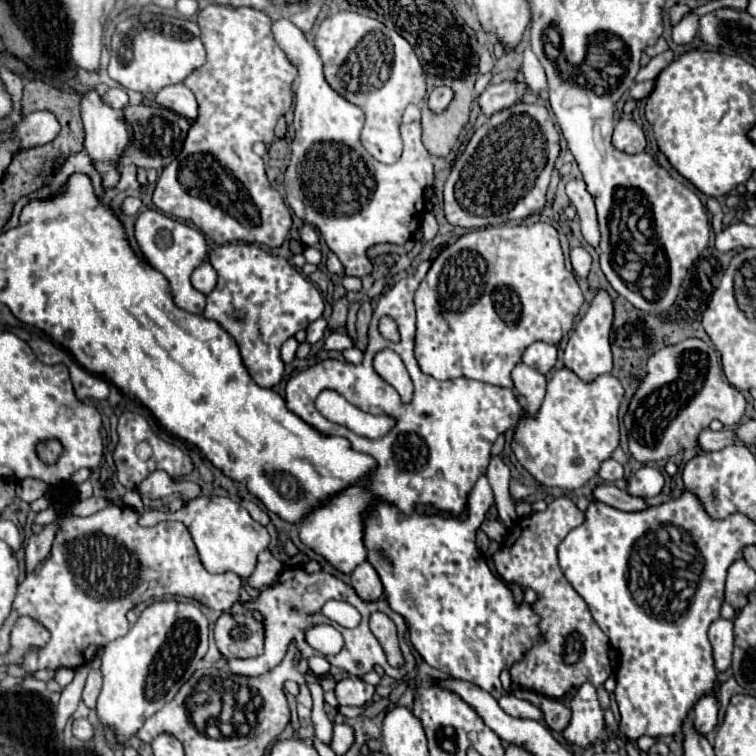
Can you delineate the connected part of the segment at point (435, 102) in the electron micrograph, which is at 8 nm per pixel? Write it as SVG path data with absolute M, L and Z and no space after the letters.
M445 85L439 86L429 95L429 107L431 107L431 111L439 113L449 105L451 99L453 99L453 91Z

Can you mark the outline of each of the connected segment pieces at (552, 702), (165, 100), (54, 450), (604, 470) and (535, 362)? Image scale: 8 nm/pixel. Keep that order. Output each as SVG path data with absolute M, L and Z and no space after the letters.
M511 689L511 693L519 699L527 699L531 701L533 705L537 705L543 715L545 715L545 723L549 729L553 731L561 731L565 729L565 725L569 723L569 717L571 717L571 711L569 707L559 701L559 699L553 699L553 697L543 697L539 693L533 693L533 691L525 691L525 689Z
M181 83L179 85L163 87L159 93L153 95L153 99L159 105L179 113L181 117L187 117L191 121L197 117L197 101L195 101L193 93L185 85L181 85Z
M47 441L47 443L39 445L39 455L41 455L41 459L45 459L47 463L57 461L57 457L61 455L61 451L63 451L63 447L61 447L59 441Z
M607 459L603 465L601 465L601 471L599 471L599 477L605 479L605 481L617 481L617 479L623 479L623 467L613 461L613 459Z
M537 341L537 343L531 343L525 351L523 351L523 359L521 359L525 365L537 369L539 373L547 375L555 361L557 361L557 349L555 345L549 345L549 343L543 343L543 341Z

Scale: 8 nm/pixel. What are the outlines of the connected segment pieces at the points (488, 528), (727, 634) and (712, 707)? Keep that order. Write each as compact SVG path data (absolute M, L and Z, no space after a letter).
M487 519L487 521L483 521L481 523L481 529L485 531L485 535L489 537L489 539L493 539L493 541L503 541L505 539L505 527L499 523L499 521L491 521L491 519Z
M717 619L709 629L709 641L713 645L713 659L717 671L725 671L731 665L733 653L733 621Z
M703 695L695 707L693 707L693 715L695 715L695 727L697 731L701 731L703 735L707 735L715 725L717 725L717 713L719 713L719 703L717 697L711 695Z

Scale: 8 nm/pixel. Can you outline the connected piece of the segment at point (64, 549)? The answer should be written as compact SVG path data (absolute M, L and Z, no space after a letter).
M113 505L109 509L101 509L99 513L83 519L69 517L67 513L61 517L61 527L53 541L53 549L49 553L47 563L43 561L37 571L29 573L21 581L17 589L17 597L13 601L11 615L3 625L3 631L11 631L17 617L29 615L41 621L51 631L51 641L41 653L25 655L25 661L21 667L27 673L33 673L37 669L47 669L47 667L75 669L79 665L89 663L99 647L107 645L117 637L123 637L129 631L125 613L131 607L135 607L139 601L145 601L149 597L179 595L179 597L195 599L219 611L229 611L239 601L239 593L243 587L241 579L235 573L211 575L199 561L199 553L195 549L191 533L181 521L161 521L155 527L139 527L137 519L139 515L125 505Z

